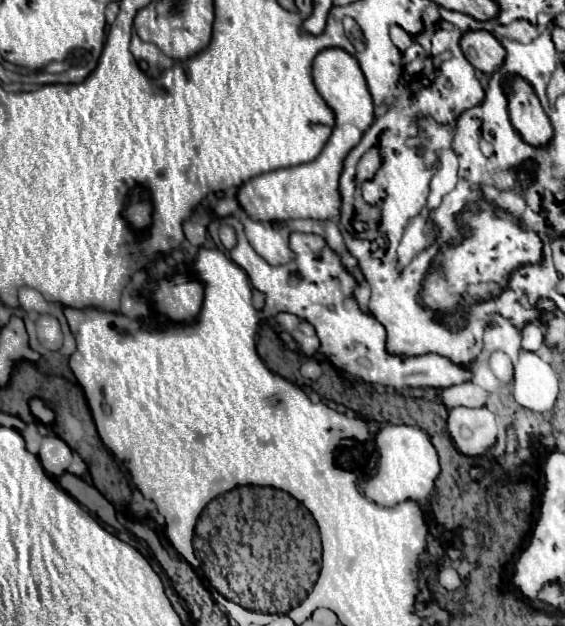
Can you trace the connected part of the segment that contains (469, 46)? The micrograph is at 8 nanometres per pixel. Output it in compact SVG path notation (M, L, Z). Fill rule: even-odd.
M485 30L467 32L461 38L461 50L465 52L465 58L475 66L475 70L487 76L497 72L505 62L505 48L493 34Z

